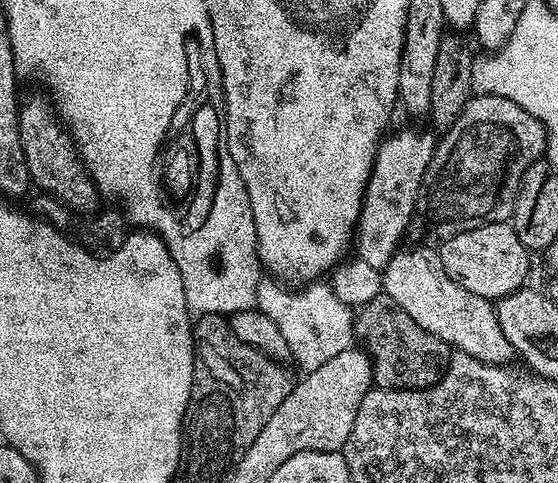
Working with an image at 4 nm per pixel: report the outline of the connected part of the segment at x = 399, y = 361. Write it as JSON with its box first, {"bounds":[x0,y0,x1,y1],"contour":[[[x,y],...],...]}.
{"bounds":[354,300,449,390],"contour":[[[388,300],[368,302],[355,311],[354,338],[371,358],[372,380],[381,390],[425,390],[438,384],[438,380],[448,368],[449,346],[438,336],[426,332],[426,328],[414,324],[414,320],[406,316],[406,312],[397,310]]]}

